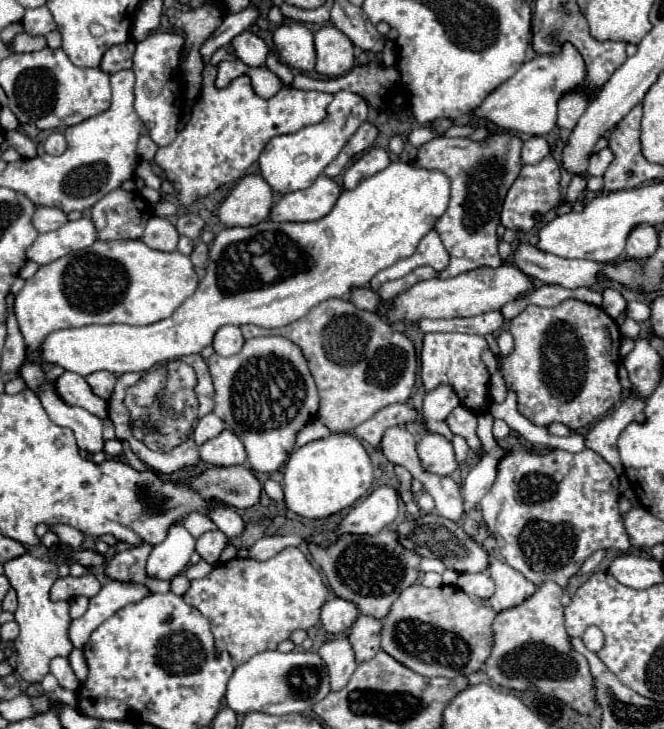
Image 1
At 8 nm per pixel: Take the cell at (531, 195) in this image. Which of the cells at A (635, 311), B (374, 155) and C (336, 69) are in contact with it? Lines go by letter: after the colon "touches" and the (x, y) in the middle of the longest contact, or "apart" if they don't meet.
A: apart
B: apart
C: apart

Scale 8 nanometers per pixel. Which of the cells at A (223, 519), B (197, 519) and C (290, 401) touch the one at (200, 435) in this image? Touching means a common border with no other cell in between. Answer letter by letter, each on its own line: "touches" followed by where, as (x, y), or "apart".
A: apart
B: apart
C: touches (220, 419)

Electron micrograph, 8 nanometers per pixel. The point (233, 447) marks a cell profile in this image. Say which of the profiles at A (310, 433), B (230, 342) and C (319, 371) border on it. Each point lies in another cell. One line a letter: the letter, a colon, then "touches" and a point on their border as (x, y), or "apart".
A: apart
B: apart
C: apart

